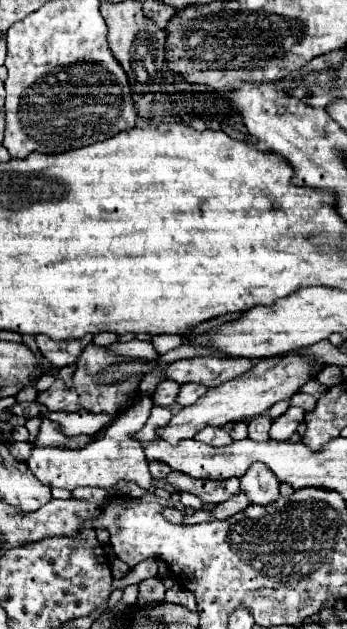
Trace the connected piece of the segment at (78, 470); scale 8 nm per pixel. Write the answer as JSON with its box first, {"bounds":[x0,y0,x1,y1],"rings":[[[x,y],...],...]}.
{"bounds":[26,395,152,489],"rings":[[[140,395],[136,403],[130,407],[130,411],[118,415],[118,419],[106,429],[104,437],[88,443],[80,451],[74,449],[58,449],[58,447],[34,447],[30,457],[26,459],[26,465],[34,473],[34,477],[48,485],[48,487],[60,487],[60,489],[76,489],[80,485],[92,485],[92,487],[102,487],[110,489],[118,479],[134,481],[142,489],[148,489],[152,483],[152,475],[148,471],[148,463],[142,455],[142,447],[132,435],[140,431],[150,415],[152,409],[152,399],[148,395]]]}

